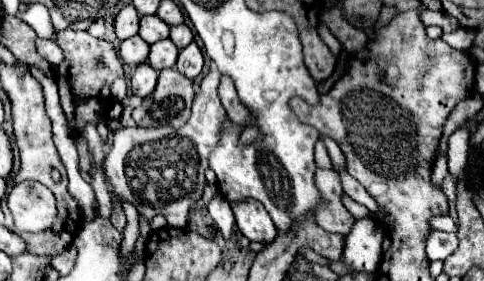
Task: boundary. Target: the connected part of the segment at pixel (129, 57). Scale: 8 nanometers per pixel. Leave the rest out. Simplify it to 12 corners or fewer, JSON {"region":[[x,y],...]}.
{"region":[[140,36],[120,44],[120,56],[128,68],[146,62],[148,44]]}

